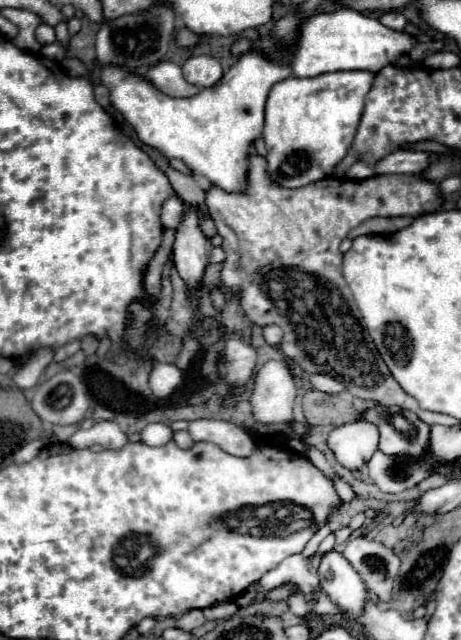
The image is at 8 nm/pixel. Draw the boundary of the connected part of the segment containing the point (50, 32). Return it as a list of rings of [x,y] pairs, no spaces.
[[[39,25],[37,31],[35,31],[35,39],[41,45],[49,45],[49,43],[55,41],[55,29],[49,29],[49,25]]]

